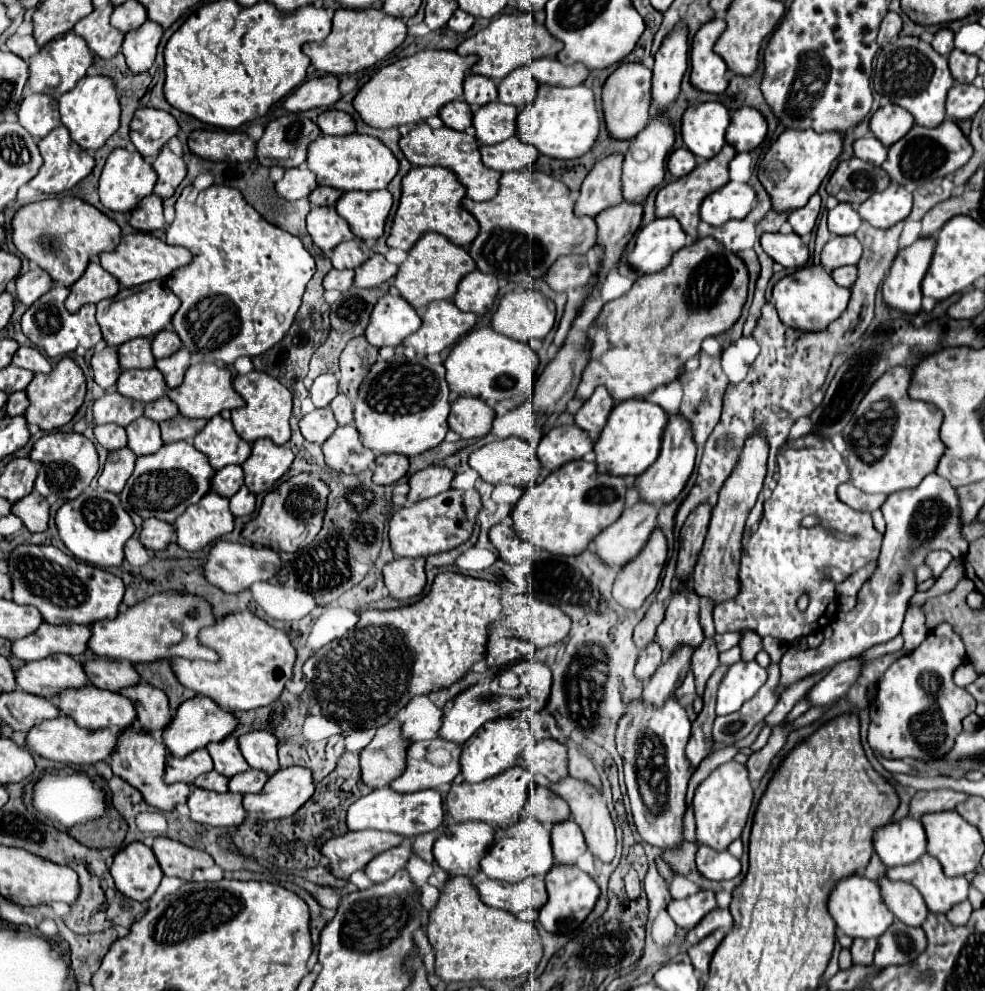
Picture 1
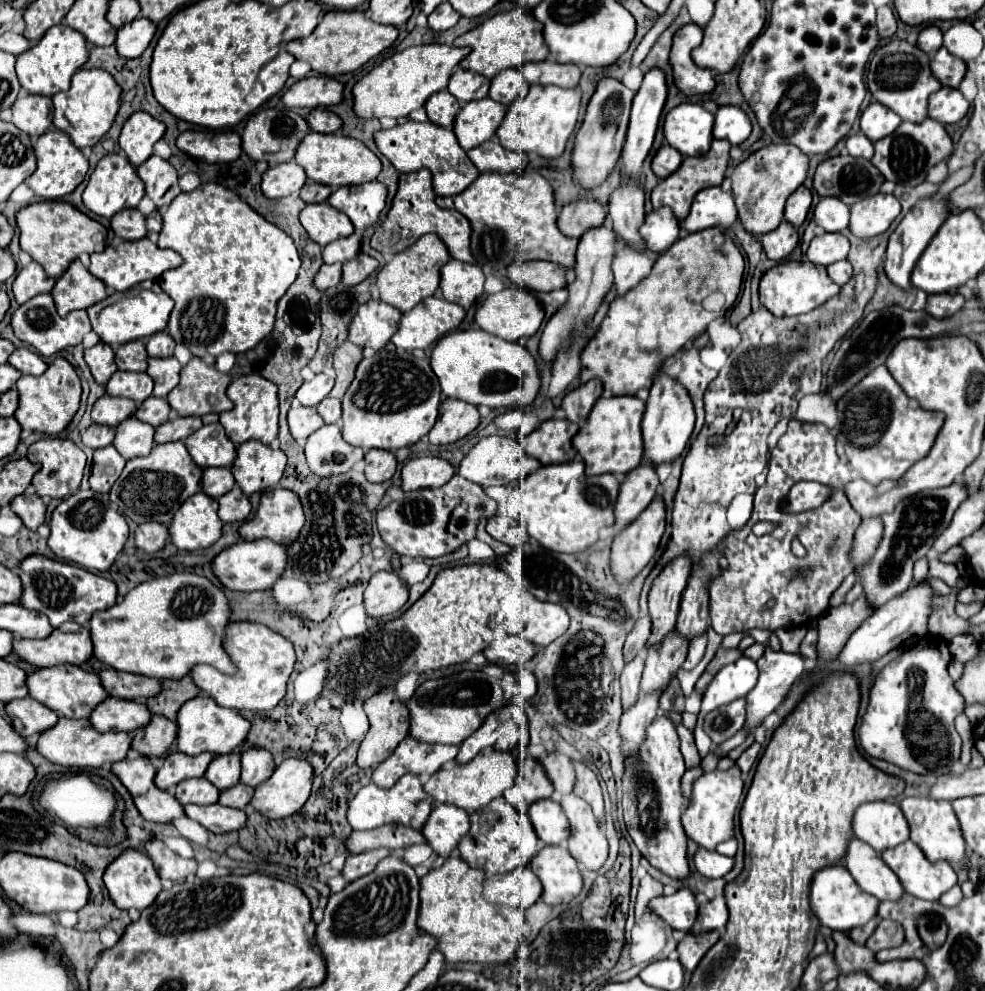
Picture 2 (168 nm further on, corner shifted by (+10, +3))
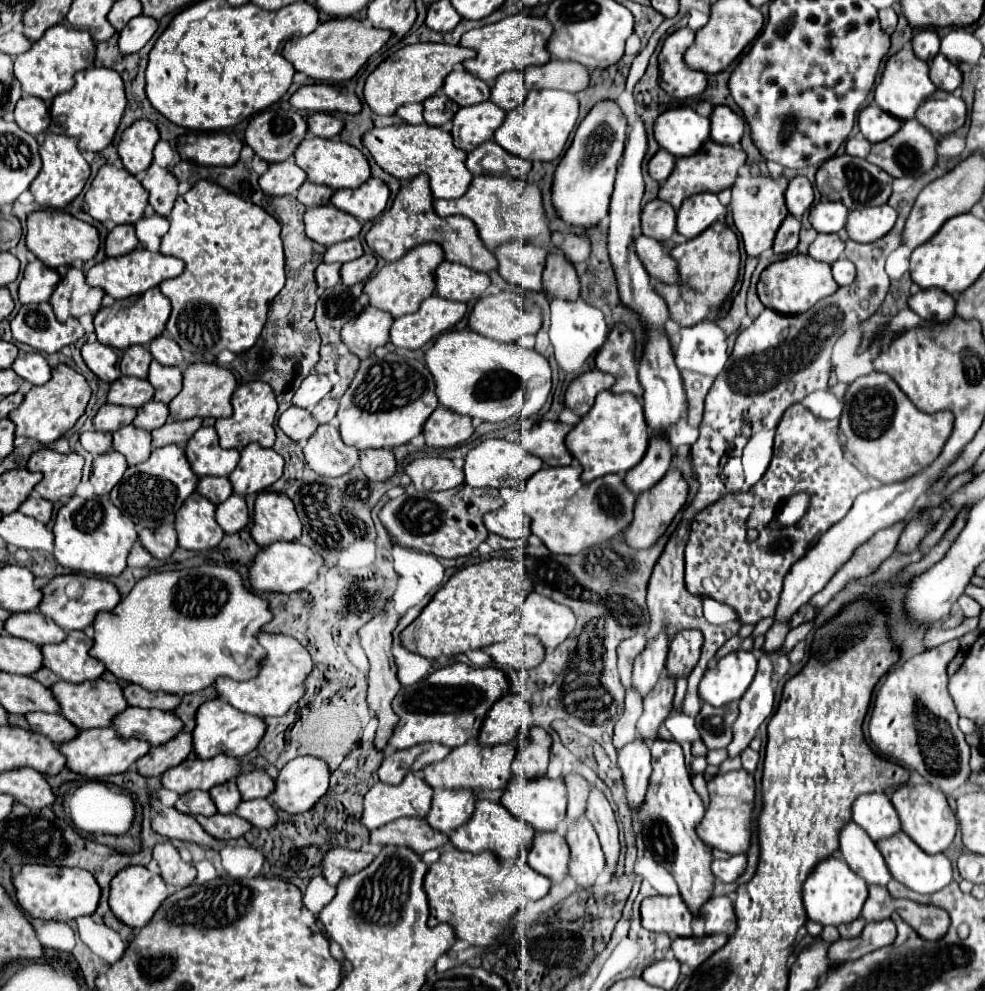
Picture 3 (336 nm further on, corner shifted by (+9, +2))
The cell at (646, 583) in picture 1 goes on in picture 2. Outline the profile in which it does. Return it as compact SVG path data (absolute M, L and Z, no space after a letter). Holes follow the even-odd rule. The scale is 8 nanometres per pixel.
M656 496L652 500L652 506L648 506L648 510L644 510L644 514L640 514L640 518L636 518L632 526L628 526L628 530L620 530L620 534L612 542L612 572L618 582L630 582L648 564L648 560L654 556L660 544L664 528L666 528L666 506L664 500Z

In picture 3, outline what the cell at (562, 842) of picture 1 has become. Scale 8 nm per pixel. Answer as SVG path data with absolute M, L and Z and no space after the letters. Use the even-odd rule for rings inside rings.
M511 779L509 787L505 787L505 793L501 797L501 803L517 817L521 817L525 823L529 823L535 831L547 833L557 831L559 825L565 819L565 807L567 807L567 793L561 779L537 779L529 783L521 783L519 779ZM515 781L515 783L513 783ZM515 789L515 791L513 791Z

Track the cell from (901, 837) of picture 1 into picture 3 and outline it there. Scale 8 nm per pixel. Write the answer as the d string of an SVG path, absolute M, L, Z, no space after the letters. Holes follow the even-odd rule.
M867 793L853 803L853 821L877 843L901 831L899 815L885 793Z

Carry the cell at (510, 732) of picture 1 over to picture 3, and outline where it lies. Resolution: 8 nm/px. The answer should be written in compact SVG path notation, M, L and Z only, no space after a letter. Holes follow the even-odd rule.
M507 693L487 713L477 741L481 747L509 743L521 727L529 727L529 703L517 693Z

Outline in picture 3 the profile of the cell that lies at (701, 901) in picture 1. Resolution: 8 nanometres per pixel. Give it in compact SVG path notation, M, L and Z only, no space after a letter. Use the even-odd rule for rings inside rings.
M681 895L673 897L647 897L641 901L641 923L649 931L665 931L675 933L677 937L693 935L691 923L693 913L681 899Z

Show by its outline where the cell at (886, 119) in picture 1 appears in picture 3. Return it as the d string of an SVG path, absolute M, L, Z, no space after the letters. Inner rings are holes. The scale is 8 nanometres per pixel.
M875 103L865 107L859 113L857 121L859 121L859 129L861 129L863 137L869 139L871 143L879 143L879 141L889 139L901 127L899 119L895 119L893 115L879 109Z

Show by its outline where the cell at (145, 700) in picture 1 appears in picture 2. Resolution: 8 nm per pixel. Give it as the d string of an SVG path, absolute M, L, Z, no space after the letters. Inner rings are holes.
M154 716L152 722L134 734L132 748L146 758L166 756L168 750L176 744L178 726L164 716Z

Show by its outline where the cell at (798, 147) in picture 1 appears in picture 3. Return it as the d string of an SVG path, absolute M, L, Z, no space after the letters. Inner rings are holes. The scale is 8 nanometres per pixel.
M749 175L749 177L737 177L731 191L731 213L735 227L743 235L743 245L747 255L759 257L765 249L773 245L773 237L783 223L783 219L789 215L785 207L785 189L789 185L789 179L785 175L771 177L771 175Z

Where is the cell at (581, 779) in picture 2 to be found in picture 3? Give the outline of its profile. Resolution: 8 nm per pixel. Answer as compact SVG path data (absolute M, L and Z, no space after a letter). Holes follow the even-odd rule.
M595 787L589 793L587 811L585 813L587 813L589 821L593 823L597 835L599 835L599 841L601 841L601 847L603 847L609 871L615 871L615 863L617 863L617 857L619 857L619 839L617 839L619 829L617 829L615 813L613 813L609 801Z

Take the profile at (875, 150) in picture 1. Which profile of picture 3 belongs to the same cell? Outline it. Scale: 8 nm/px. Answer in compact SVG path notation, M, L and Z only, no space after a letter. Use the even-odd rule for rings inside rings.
M855 135L855 137L851 137L851 139L847 141L845 149L847 149L847 153L849 153L851 157L867 157L867 153L869 153L869 149L871 149L871 143L869 143L863 135Z

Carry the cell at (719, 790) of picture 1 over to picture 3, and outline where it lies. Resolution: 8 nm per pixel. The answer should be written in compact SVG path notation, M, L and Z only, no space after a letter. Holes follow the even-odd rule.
M743 769L715 775L707 783L707 791L709 791L709 807L705 811L703 821L697 825L697 835L701 835L701 839L709 843L709 847L721 849L729 855L745 853L749 849L749 837L751 837L749 819L751 819L753 801L755 801L753 775L749 775Z

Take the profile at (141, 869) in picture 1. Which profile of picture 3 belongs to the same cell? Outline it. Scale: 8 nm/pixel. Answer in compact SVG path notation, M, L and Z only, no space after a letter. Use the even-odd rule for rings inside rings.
M129 865L113 877L109 905L119 921L123 921L125 925L129 925L133 929L141 929L143 923L153 917L153 913L159 909L159 905L163 903L165 897L167 897L167 887L165 887L165 881L161 879L161 875L149 871L143 865Z

